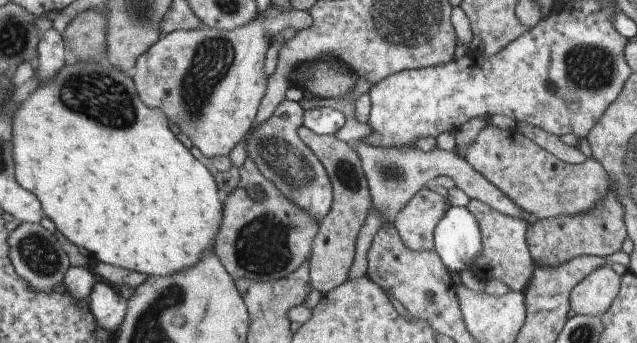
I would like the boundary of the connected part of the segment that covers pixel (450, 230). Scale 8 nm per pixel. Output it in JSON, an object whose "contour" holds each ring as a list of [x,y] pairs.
{"contour":[[[468,206],[451,207],[444,219],[438,223],[434,233],[434,245],[443,263],[450,272],[464,272],[472,267],[474,259],[482,253],[482,233],[480,223],[468,211]]]}

